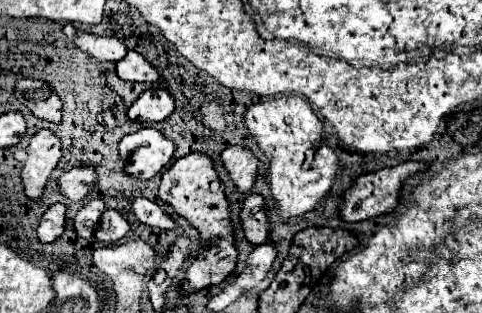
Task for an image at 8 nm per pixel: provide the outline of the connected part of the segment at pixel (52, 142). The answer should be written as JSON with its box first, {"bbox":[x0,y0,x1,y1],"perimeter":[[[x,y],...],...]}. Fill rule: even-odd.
{"bbox":[20,128,62,200],"perimeter":[[[44,128],[30,138],[26,152],[28,152],[28,158],[22,166],[20,180],[24,186],[24,194],[30,200],[38,200],[42,196],[48,176],[52,174],[52,170],[56,168],[62,156],[62,146],[60,146],[60,140],[50,130]]]}

